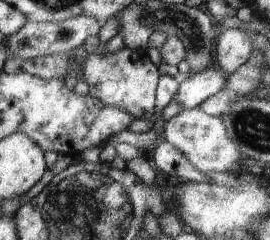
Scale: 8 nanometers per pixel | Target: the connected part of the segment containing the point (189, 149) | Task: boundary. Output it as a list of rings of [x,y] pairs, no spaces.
[[[199,107],[186,108],[165,122],[161,140],[171,143],[173,147],[181,151],[191,165],[203,174],[229,172],[235,163],[244,159],[240,147],[229,137],[223,117],[208,115]]]

